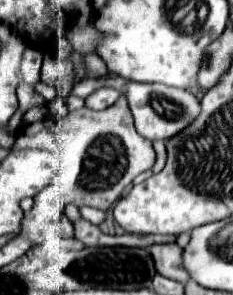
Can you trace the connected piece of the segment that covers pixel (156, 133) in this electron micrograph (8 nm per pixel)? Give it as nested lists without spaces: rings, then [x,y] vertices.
[[[128,82],[124,94],[128,98],[136,130],[148,140],[168,140],[170,136],[184,130],[200,112],[198,98],[192,92],[180,88],[152,88],[150,84]]]

